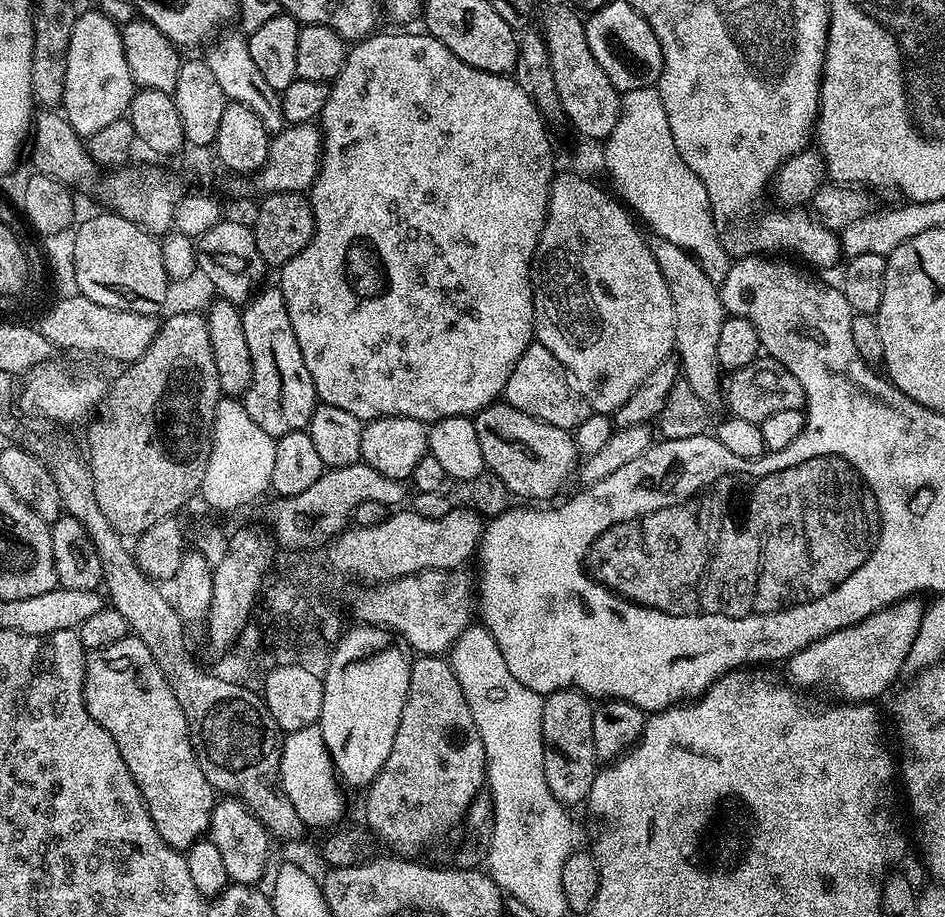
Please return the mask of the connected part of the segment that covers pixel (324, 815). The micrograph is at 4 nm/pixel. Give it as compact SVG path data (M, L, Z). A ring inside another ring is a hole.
M319 727L300 729L283 737L280 750L280 785L284 788L286 798L290 798L294 810L298 810L298 818L302 818L309 829L328 830L341 823L339 820L344 816L344 796L340 793L341 785L338 783L336 768L322 742Z

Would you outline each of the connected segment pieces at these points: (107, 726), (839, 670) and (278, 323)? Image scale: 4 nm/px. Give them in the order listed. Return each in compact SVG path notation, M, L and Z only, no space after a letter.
M130 634L111 646L91 649L84 657L84 701L86 710L90 710L90 718L94 718L94 722L98 722L98 726L102 726L102 730L114 738L118 754L122 754L122 762L126 762L126 770L130 770L158 834L162 834L172 848L191 848L208 832L212 807L216 805L218 796L210 782L206 782L202 766L198 766L198 758L190 742L186 714L178 702L176 689L158 666L154 654L150 654L150 646Z
M920 598L900 600L888 608L872 612L862 622L840 628L808 644L788 657L787 679L797 689L808 690L815 684L829 684L844 692L848 702L876 702L905 667L914 634L924 617L925 601Z
M279 287L267 288L257 291L242 312L242 330L246 330L246 346L250 346L252 359L252 384L244 393L242 403L246 414L266 434L279 438L307 429L318 397L294 334L294 324L290 322L286 298Z

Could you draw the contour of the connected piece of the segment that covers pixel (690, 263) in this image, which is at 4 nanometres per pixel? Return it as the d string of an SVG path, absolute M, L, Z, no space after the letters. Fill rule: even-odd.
M652 238L648 240L648 249L654 254L654 262L658 262L658 270L662 270L666 278L670 302L674 302L675 351L681 361L681 373L704 404L710 408L720 406L723 403L722 369L717 346L726 313L720 301L719 287L706 278L706 270L702 270L699 260L682 246Z

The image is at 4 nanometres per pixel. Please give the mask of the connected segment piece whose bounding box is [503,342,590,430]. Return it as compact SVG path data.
M533 343L518 358L518 366L514 366L514 374L510 374L510 382L506 382L503 399L520 411L532 415L534 419L554 424L556 427L574 430L590 414L588 401L574 387L564 367L546 350L546 346Z

